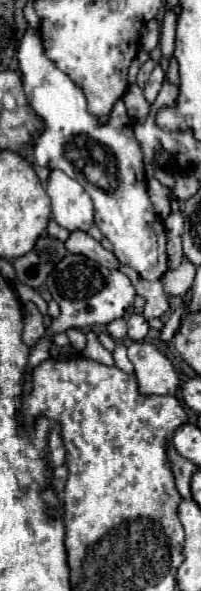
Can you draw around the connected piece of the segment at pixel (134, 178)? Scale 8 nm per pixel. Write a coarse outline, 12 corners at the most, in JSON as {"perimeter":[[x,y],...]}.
{"perimeter":[[35,27],[17,61],[45,133],[31,161],[93,199],[121,263],[165,275],[167,233],[149,201],[123,101],[107,123],[45,55]]}

